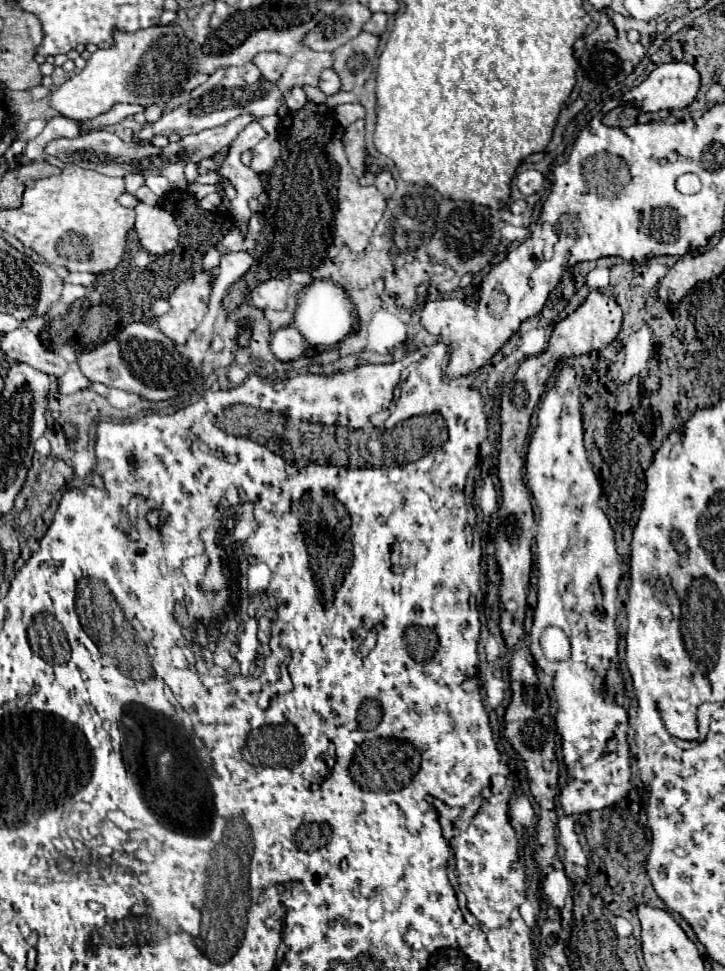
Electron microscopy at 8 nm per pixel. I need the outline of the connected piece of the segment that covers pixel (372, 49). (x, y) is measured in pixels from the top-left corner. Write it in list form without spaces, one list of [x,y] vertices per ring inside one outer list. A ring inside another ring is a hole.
[[[361,32],[341,48],[337,48],[333,70],[339,74],[343,82],[343,90],[355,90],[365,84],[369,74],[377,66],[377,46],[379,36]]]

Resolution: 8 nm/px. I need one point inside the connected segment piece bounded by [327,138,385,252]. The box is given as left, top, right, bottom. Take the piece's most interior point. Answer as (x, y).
(359, 208)

